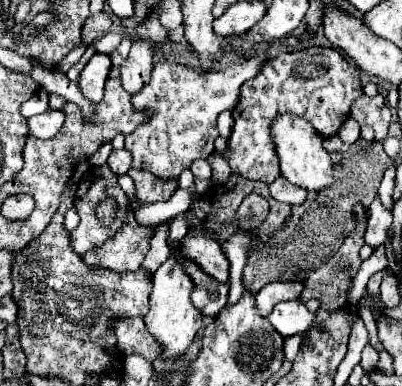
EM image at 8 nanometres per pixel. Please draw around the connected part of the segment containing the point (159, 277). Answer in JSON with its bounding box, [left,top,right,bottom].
[145,260,203,358]

